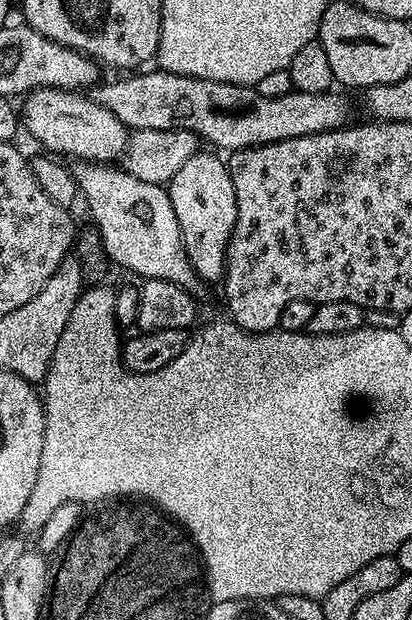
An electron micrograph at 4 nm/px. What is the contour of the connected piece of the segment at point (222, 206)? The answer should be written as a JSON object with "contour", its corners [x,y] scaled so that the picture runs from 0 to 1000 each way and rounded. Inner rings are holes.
{"contour":[[[485,244],[449,256],[403,306],[420,327],[420,347],[430,347],[439,366],[439,385],[459,424],[468,424],[485,453],[532,456],[551,426],[551,394],[575,356],[575,315],[553,261],[544,255],[539,260],[529,245],[502,245],[512,247]]]}

